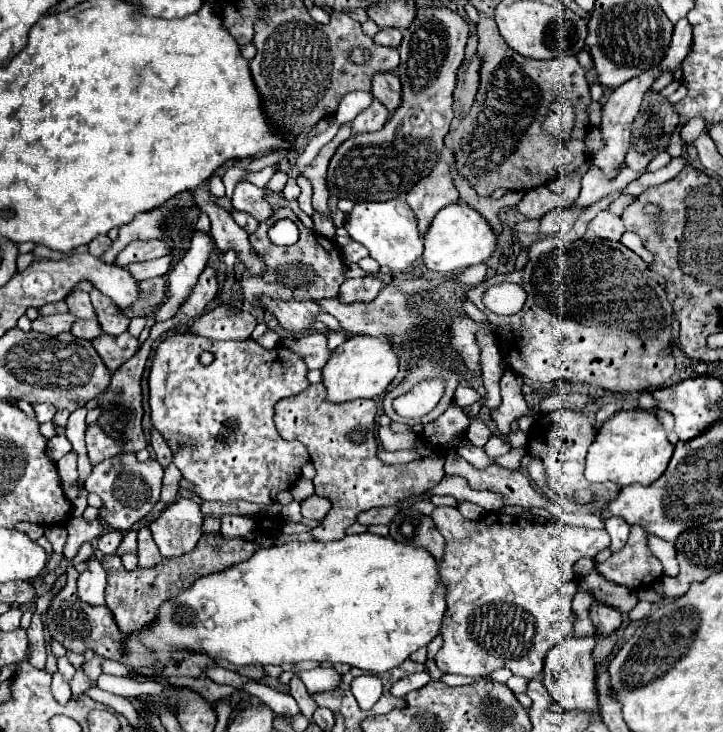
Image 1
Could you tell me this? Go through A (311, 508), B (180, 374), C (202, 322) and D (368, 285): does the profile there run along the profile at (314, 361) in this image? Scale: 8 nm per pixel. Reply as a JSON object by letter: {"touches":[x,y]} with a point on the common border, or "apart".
{"A":"apart","B":{"touches":[296,352]},"C":"apart","D":"apart"}

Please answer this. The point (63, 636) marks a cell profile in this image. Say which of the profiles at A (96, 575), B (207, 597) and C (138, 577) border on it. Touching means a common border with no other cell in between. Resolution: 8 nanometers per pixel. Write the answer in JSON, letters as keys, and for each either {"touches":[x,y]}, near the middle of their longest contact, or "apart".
{"A":{"touches":[80,599]},"B":{"touches":[123,648]},"C":{"touches":[114,620]}}

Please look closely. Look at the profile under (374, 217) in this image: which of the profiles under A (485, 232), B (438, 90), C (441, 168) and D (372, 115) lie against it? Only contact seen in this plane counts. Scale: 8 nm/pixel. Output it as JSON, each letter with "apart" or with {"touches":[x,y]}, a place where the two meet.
{"A":{"touches":[423,247]},"B":{"touches":[380,201]},"C":{"touches":[415,215]},"D":"apart"}

